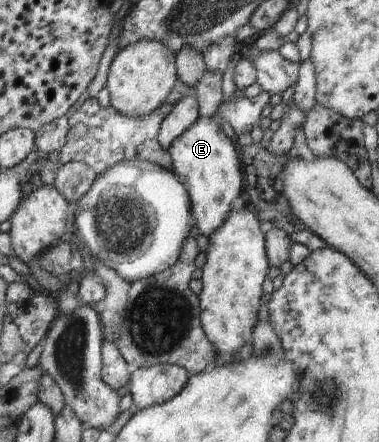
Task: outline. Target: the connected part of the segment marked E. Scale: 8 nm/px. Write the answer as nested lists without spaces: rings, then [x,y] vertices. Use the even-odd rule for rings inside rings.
[[[201,118],[184,131],[168,149],[173,162],[173,171],[185,186],[190,197],[190,206],[194,217],[194,231],[206,237],[215,233],[229,217],[233,209],[231,203],[244,196],[244,173],[242,161],[231,142],[223,132],[221,124],[213,118]]]

